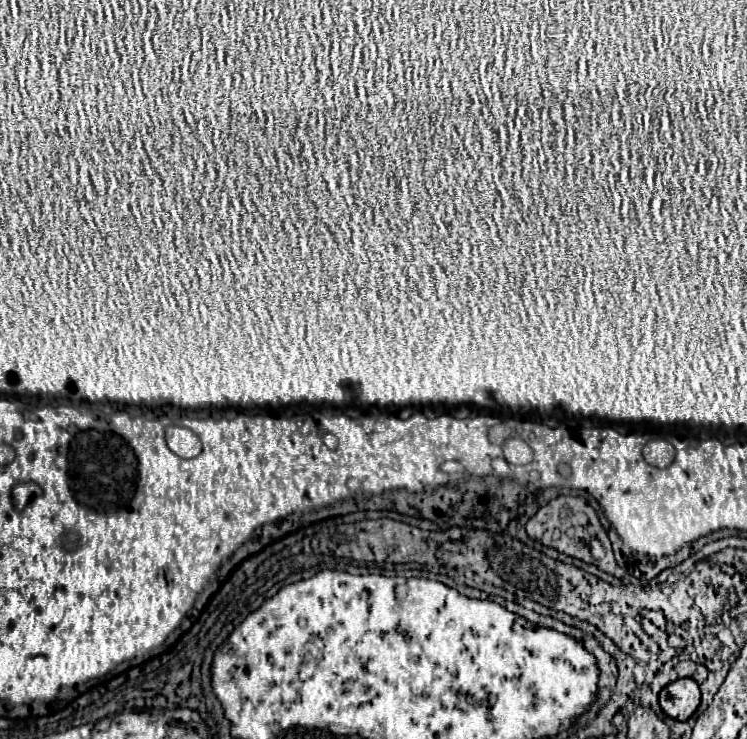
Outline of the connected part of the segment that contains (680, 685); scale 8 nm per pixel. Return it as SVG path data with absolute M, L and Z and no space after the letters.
M679 678L661 692L659 702L667 716L675 720L687 720L697 710L701 702L701 692L697 682L693 682L691 678Z

